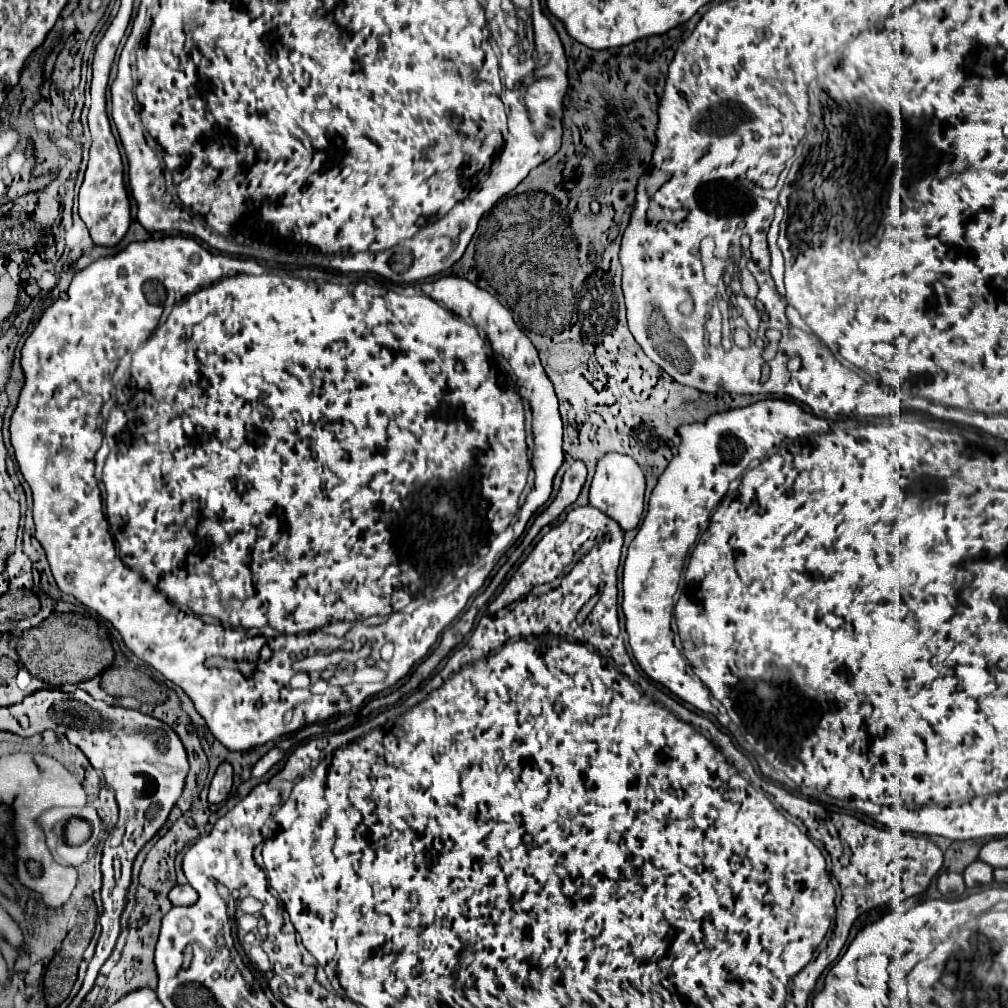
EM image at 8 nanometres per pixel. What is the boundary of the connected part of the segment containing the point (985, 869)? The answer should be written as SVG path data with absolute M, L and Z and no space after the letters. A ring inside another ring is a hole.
M975 860L973 864L969 864L963 872L963 878L965 878L965 884L967 888L973 888L977 884L991 884L993 882L993 868L987 866L985 862L981 860Z

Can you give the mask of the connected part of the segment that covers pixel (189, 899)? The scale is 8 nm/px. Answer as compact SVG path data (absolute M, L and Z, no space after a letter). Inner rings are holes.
M189 884L185 886L173 886L173 890L169 892L169 900L173 902L173 906L191 906L195 904L199 898L199 894L195 894L195 888L191 888Z

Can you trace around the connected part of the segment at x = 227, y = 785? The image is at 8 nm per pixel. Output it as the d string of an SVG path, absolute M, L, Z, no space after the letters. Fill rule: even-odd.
M223 762L213 780L211 780L211 788L209 788L209 804L221 804L227 800L229 792L231 792L231 784L233 784L233 768L231 764Z

